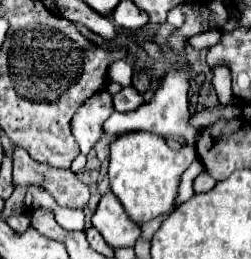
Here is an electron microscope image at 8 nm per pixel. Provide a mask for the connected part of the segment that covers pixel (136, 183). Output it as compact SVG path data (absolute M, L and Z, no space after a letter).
M149 131L125 133L111 143L111 161L109 161L109 181L117 199L123 203L127 215L135 223L145 223L163 213L171 213L175 205L175 195L179 187L181 173L197 157L191 145L185 145L181 151L167 147L163 137L157 137Z

